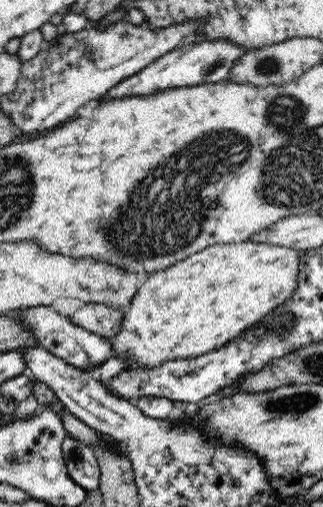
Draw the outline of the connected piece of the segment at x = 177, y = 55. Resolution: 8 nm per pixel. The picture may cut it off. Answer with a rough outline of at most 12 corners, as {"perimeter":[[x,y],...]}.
{"perimeter":[[185,42],[99,98],[145,97],[225,80],[246,49]]}

